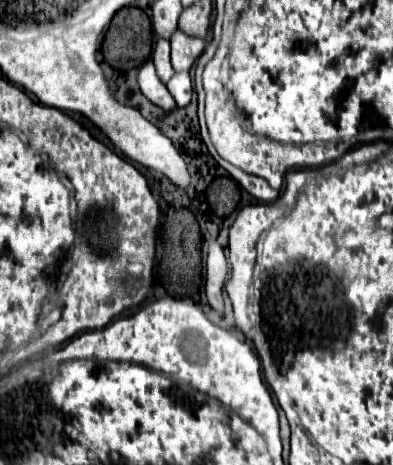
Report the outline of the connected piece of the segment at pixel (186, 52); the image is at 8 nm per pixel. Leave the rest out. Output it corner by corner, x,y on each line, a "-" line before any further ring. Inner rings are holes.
180,29
172,35
172,67
174,71
188,71
204,49
204,41
184,35

